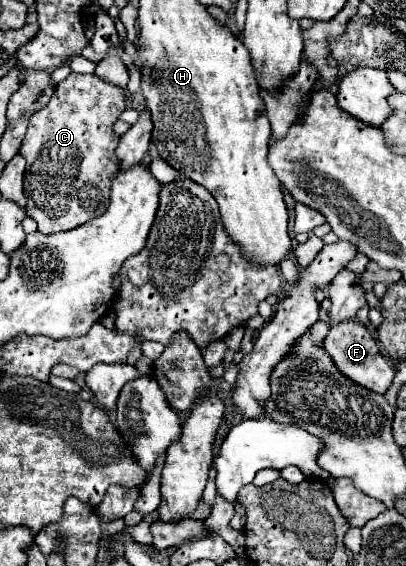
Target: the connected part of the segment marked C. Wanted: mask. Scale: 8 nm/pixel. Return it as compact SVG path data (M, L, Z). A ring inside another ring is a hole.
M69 73L69 77L55 87L53 99L43 109L31 115L29 129L21 145L21 155L27 159L23 181L27 197L25 213L27 217L37 221L37 229L41 233L69 231L107 211L111 183L119 173L115 157L119 137L115 137L113 133L113 123L119 119L121 111L125 111L125 89L103 81L95 73L93 75Z

